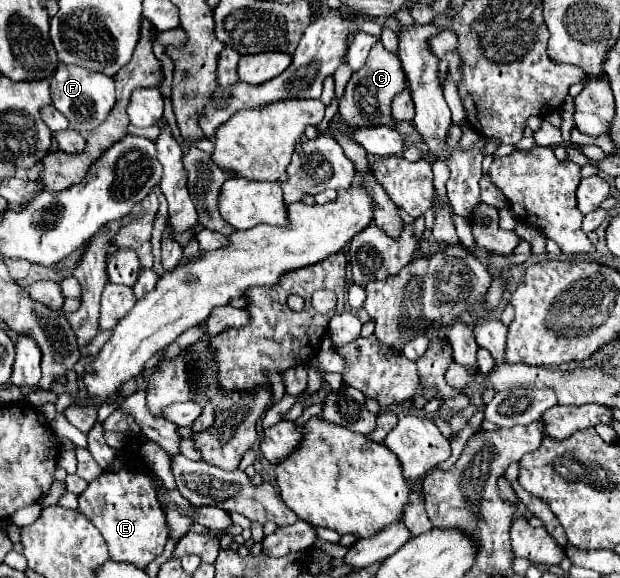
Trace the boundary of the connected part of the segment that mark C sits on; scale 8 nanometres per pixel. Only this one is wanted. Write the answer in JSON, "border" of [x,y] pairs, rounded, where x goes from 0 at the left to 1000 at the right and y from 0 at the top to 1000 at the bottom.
{"border":[[[610,73],[590,104],[590,111],[574,121],[558,145],[555,166],[548,170],[548,201],[561,218],[568,221],[594,221],[594,218],[626,218],[639,221],[639,208],[632,204],[629,180],[639,163],[645,163],[655,152],[655,128],[648,121],[648,111],[639,93],[626,90],[616,73]]]}

